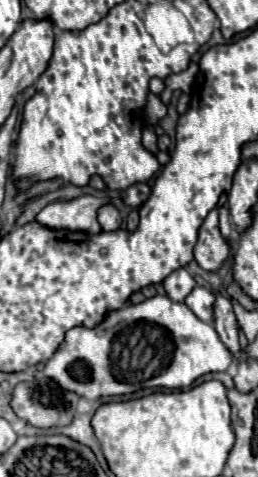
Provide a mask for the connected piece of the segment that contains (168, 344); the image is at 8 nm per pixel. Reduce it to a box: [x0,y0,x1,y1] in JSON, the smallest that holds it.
[43,296,233,400]

